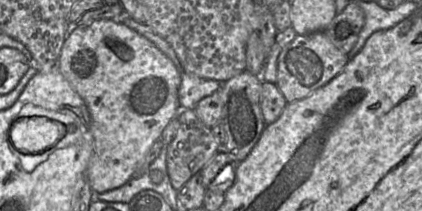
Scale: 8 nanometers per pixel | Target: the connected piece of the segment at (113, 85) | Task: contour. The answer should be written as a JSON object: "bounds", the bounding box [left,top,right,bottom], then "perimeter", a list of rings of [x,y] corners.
{"bounds":[58,19,181,194],"perimeter":[[[112,19],[98,20],[86,27],[76,25],[71,26],[61,47],[61,52],[58,58],[58,69],[77,94],[83,99],[91,117],[91,132],[93,134],[94,147],[86,169],[86,176],[92,192],[100,194],[119,188],[133,177],[138,167],[143,163],[153,144],[160,139],[163,130],[170,120],[172,118],[177,118],[180,112],[178,99],[178,90],[181,84],[180,70],[173,61],[161,52],[151,41],[125,24]]]}

